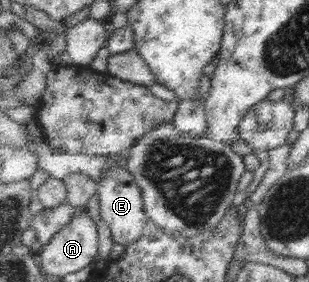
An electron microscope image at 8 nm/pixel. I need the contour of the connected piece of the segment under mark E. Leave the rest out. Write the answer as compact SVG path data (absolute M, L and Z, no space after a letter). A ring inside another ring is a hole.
M116 157L116 164L104 172L104 180L99 182L98 195L101 202L101 215L100 218L107 223L111 230L112 241L122 245L131 245L144 235L145 227L150 221L150 216L145 208L143 189L136 183L135 176L126 168L126 166L118 166L118 158Z

